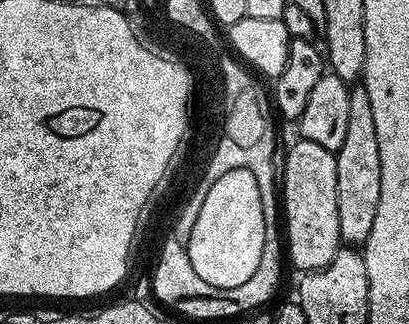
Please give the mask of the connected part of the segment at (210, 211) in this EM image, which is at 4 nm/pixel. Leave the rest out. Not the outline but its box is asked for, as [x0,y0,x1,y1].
[188,173,265,288]

